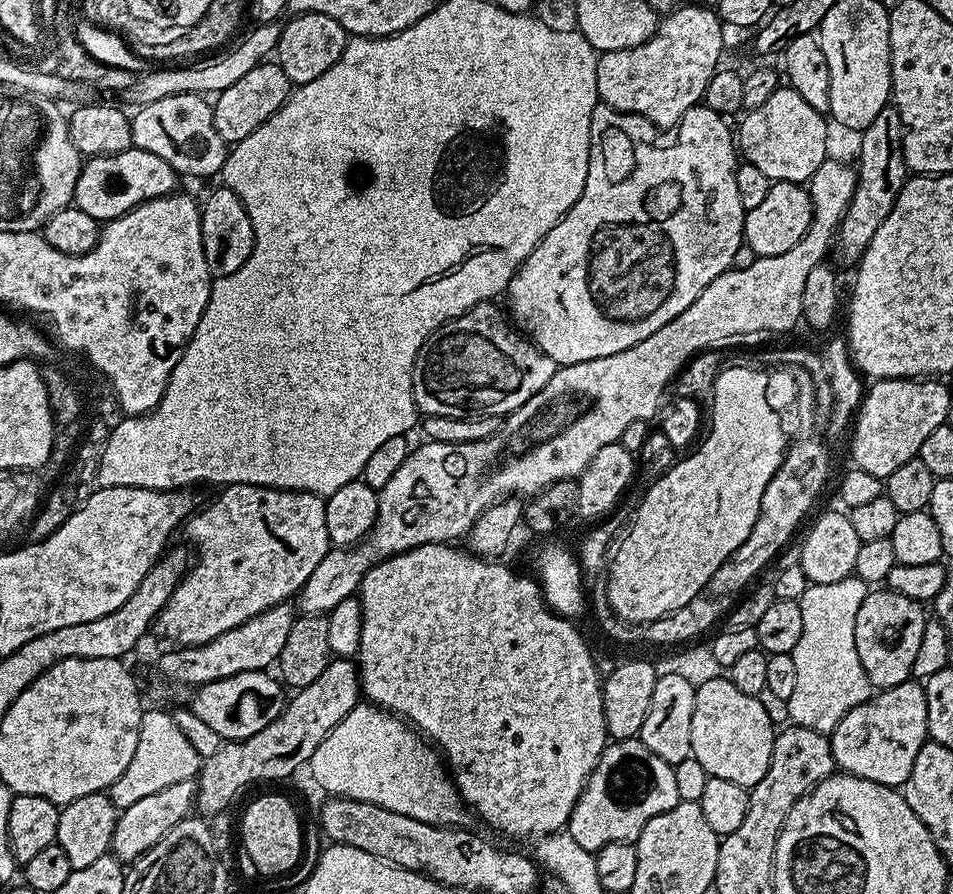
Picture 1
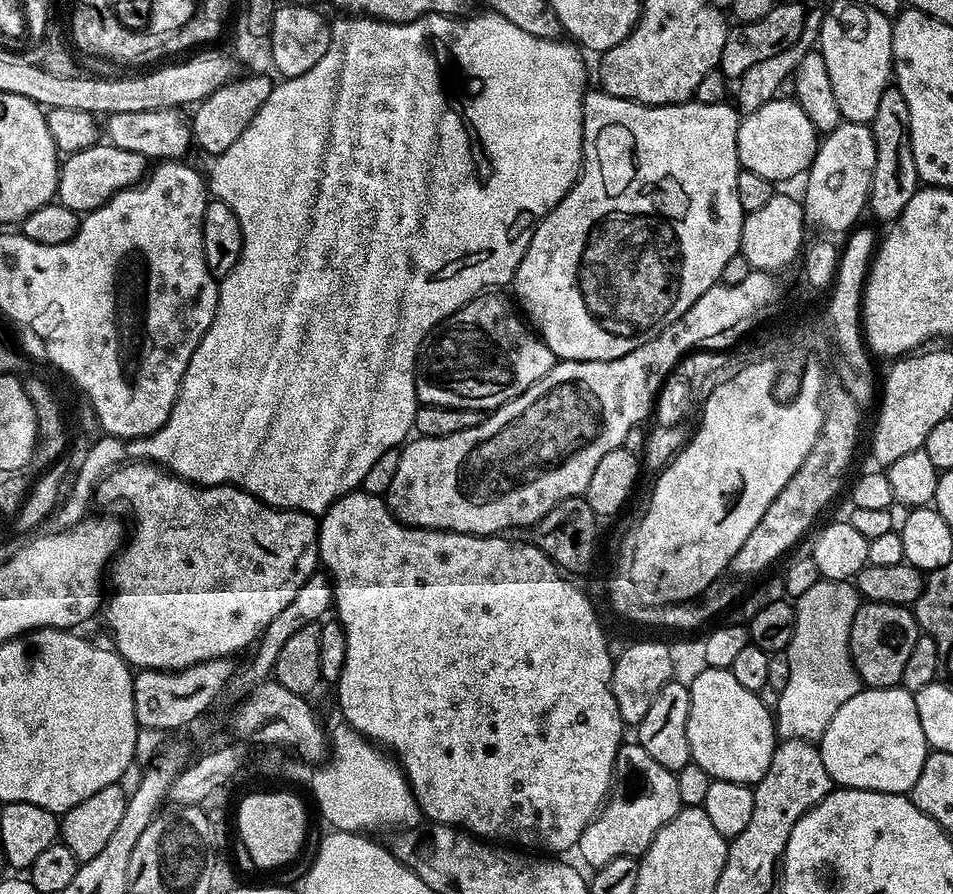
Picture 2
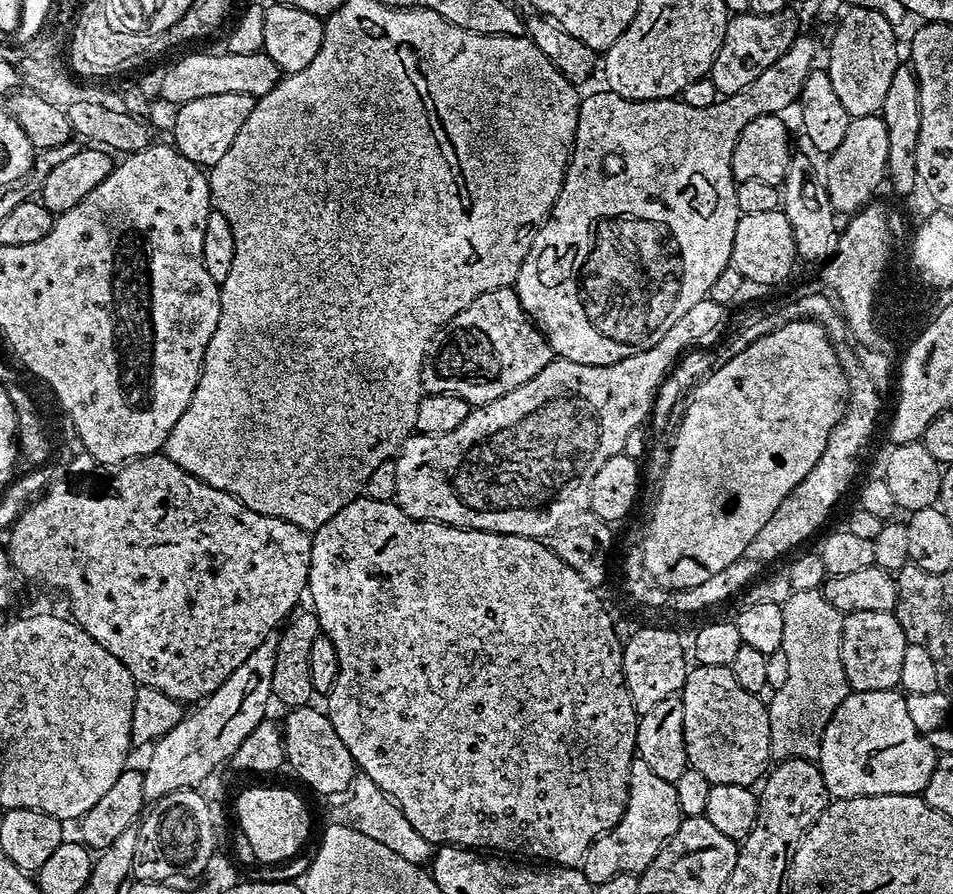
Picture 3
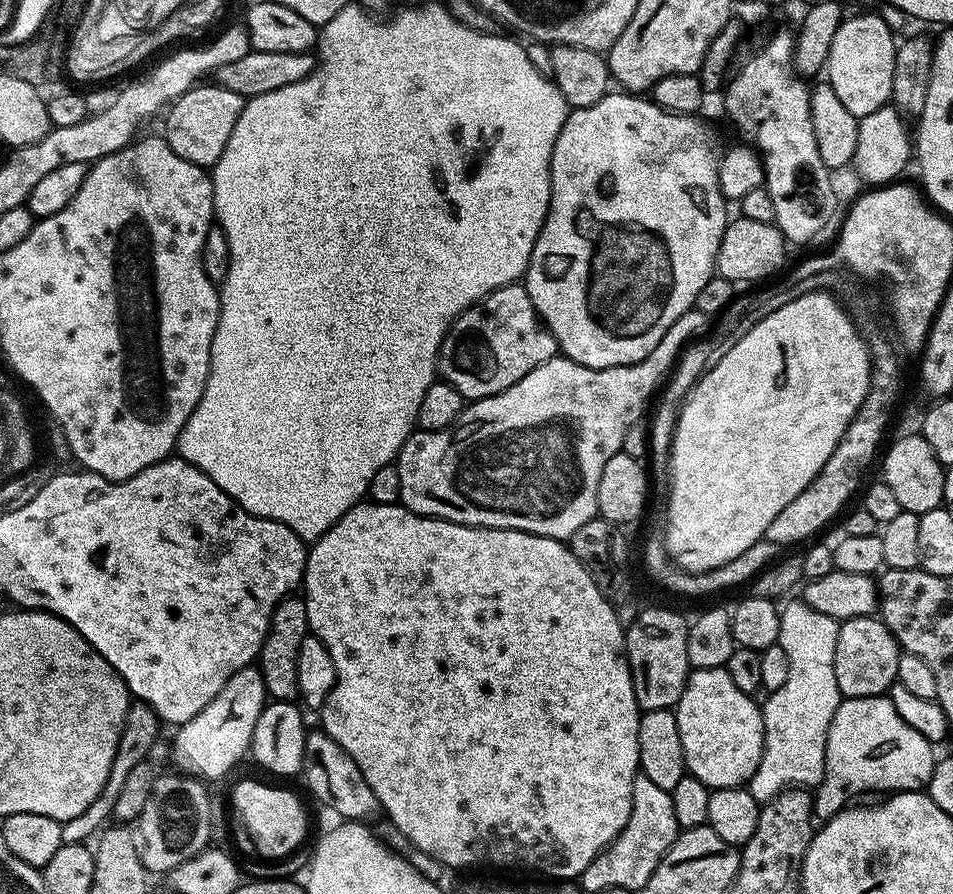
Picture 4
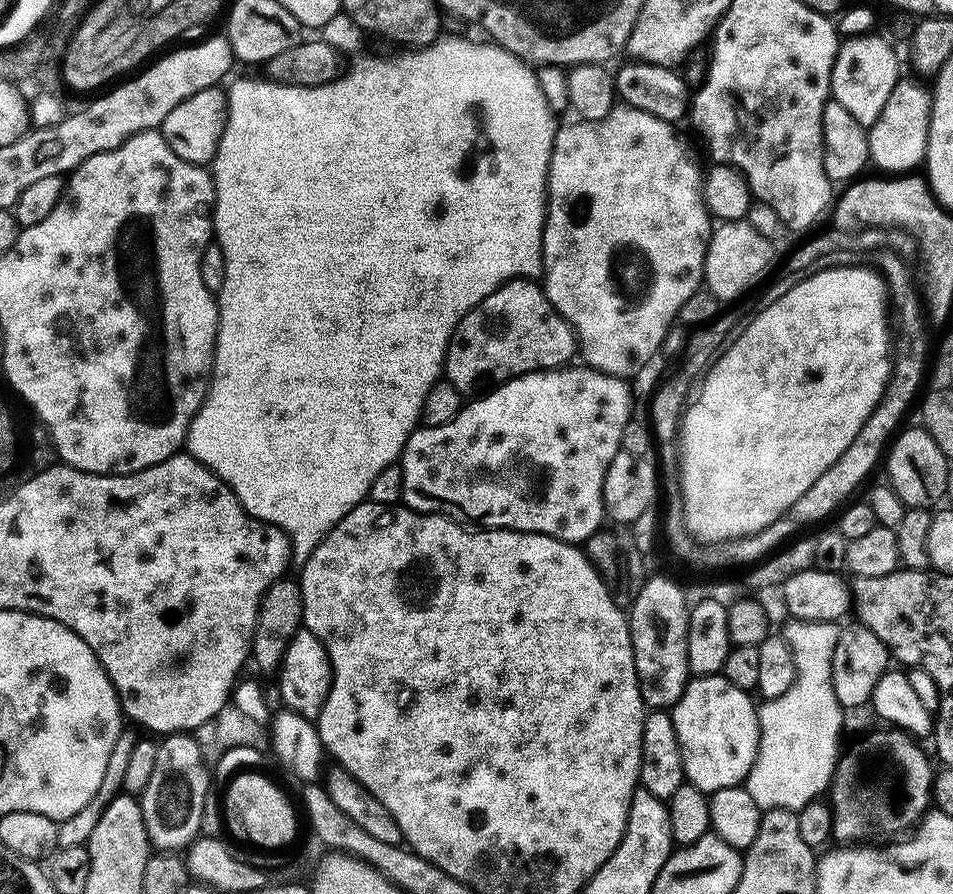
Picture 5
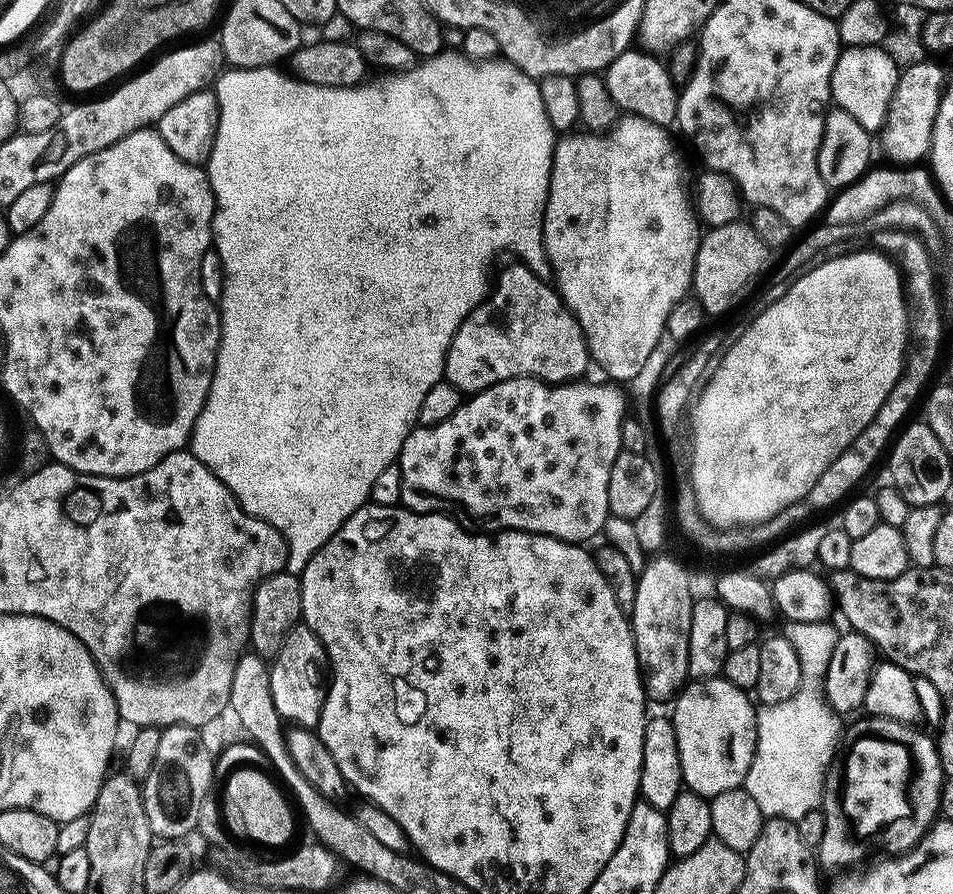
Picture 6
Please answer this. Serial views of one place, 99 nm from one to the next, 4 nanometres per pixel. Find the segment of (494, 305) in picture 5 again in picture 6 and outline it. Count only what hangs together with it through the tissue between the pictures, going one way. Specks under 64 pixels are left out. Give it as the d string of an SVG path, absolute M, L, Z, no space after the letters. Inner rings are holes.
M512 262L497 280L495 277L494 284L490 294L458 326L446 354L444 379L449 380L461 394L475 394L519 376L533 376L546 384L579 381L583 377L580 375L590 365L588 344L579 322L564 307L557 289L551 283L539 280L522 262Z

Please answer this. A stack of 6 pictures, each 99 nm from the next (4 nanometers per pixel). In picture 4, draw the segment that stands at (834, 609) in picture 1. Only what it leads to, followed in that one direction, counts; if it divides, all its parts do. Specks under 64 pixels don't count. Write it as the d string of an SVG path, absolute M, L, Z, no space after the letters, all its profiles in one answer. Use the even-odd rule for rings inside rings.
M792 599L787 601L788 605L780 608L780 639L778 641L782 650L786 650L786 658L790 658L790 674L781 688L771 693L767 697L768 701L763 701L764 753L758 762L758 770L754 770L752 779L746 785L754 799L761 802L772 800L786 788L799 786L808 790L820 782L823 778L826 758L827 730L842 699L838 682L834 679L834 646L838 642L840 624L832 616L818 614L818 610L804 603L803 599Z

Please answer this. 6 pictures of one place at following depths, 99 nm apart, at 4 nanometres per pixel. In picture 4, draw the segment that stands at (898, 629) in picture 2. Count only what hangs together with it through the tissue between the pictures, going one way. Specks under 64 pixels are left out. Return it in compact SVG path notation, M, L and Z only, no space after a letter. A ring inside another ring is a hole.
M875 615L850 618L840 624L838 642L834 646L834 679L838 682L841 697L866 698L867 696L883 696L896 683L898 674L898 658L902 649L899 642L890 634L883 620Z

